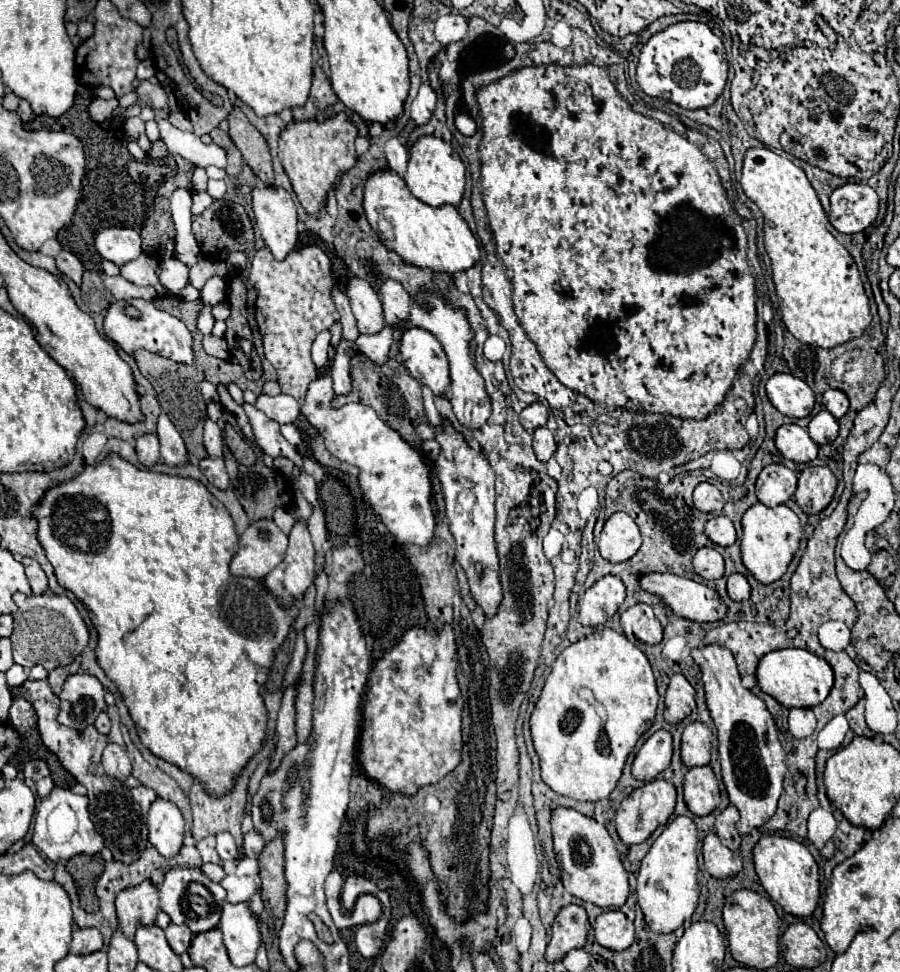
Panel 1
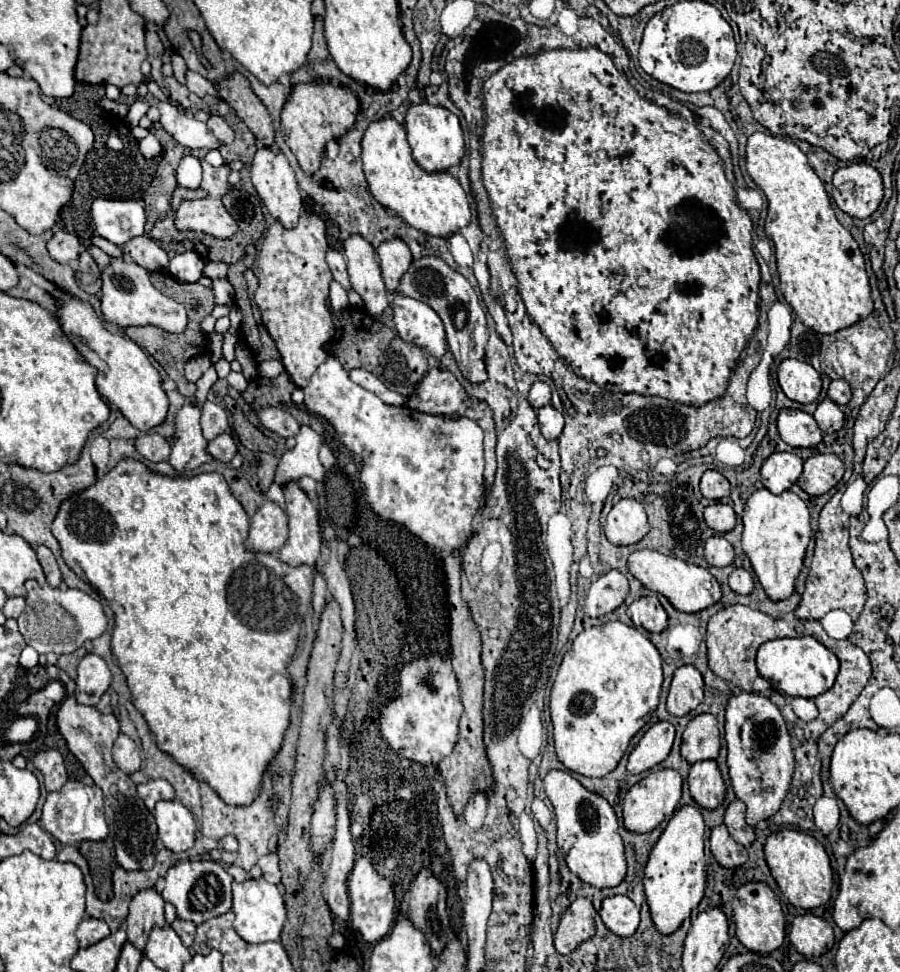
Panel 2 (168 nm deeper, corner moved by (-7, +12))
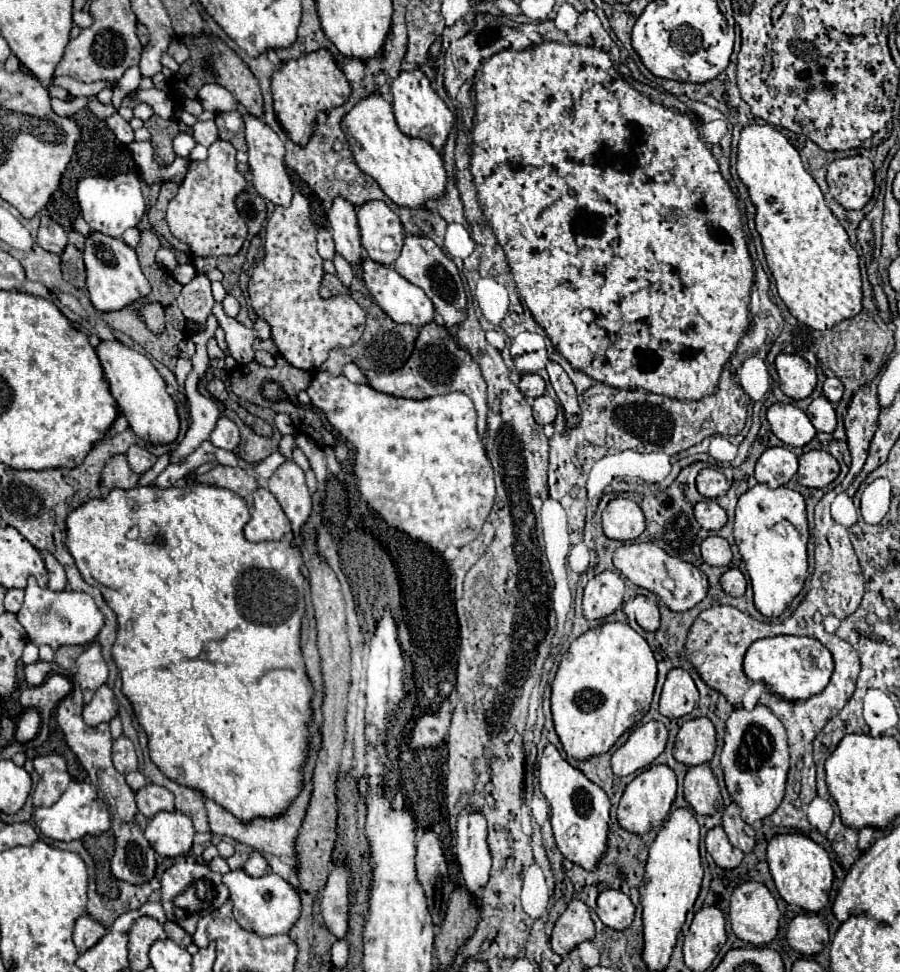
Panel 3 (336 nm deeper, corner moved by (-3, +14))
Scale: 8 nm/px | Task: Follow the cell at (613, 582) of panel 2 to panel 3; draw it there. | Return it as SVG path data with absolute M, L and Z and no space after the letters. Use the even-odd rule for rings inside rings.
M602 572L594 576L584 588L582 612L586 620L600 620L622 608L625 582L616 572Z

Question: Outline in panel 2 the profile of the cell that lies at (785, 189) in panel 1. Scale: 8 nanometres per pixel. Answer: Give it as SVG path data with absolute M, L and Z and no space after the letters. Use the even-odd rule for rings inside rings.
M754 132L748 138L746 146L746 170L756 186L768 198L768 216L766 216L766 234L774 242L774 256L780 274L780 290L786 302L792 306L796 316L808 328L820 334L834 334L842 328L856 324L866 318L874 304L870 296L870 282L866 274L864 256L852 238L850 230L846 230L834 216L832 202L824 190L822 180L810 168L806 154L786 138L778 138L764 132Z

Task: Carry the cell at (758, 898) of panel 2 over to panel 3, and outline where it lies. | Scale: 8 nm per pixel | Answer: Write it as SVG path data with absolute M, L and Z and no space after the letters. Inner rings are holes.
M744 882L734 890L728 916L732 932L748 944L768 944L778 934L778 904L760 882Z

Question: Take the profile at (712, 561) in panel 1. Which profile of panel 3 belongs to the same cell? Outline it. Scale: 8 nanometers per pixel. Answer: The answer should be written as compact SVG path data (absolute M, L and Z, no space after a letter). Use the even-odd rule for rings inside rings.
M708 536L700 548L702 548L702 560L710 566L728 566L732 560L730 544L720 536Z

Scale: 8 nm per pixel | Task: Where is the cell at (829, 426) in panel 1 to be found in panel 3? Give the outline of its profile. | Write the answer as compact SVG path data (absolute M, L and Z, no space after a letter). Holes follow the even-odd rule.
M824 396L814 398L812 404L808 406L806 414L808 414L810 422L814 424L814 428L818 432L834 432L834 428L836 428L836 412L834 412L832 404Z

